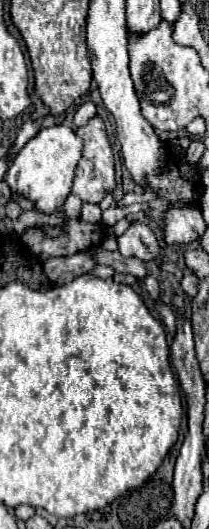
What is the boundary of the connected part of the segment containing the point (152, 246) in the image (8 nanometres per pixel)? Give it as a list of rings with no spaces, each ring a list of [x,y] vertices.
[[[132,223],[128,231],[118,237],[118,247],[124,257],[138,257],[140,261],[160,259],[164,253],[154,231],[142,223]]]

